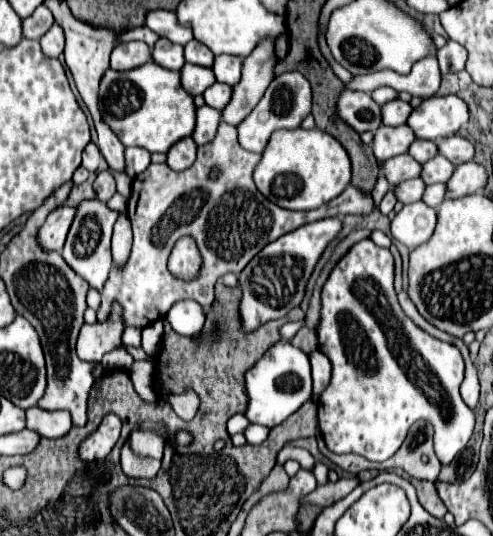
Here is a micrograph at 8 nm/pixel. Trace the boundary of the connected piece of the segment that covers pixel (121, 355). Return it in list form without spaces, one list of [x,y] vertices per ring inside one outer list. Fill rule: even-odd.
[[[118,348],[118,350],[112,350],[112,352],[104,354],[100,364],[104,368],[122,368],[122,370],[128,370],[132,366],[132,356],[126,350]]]

